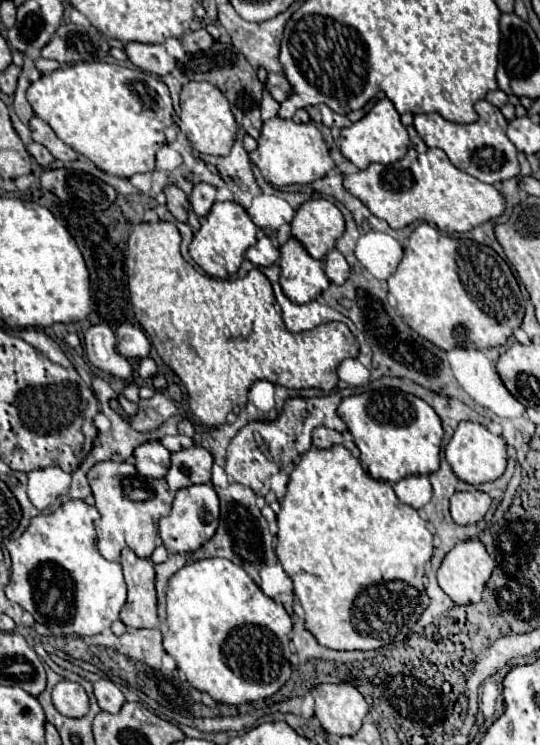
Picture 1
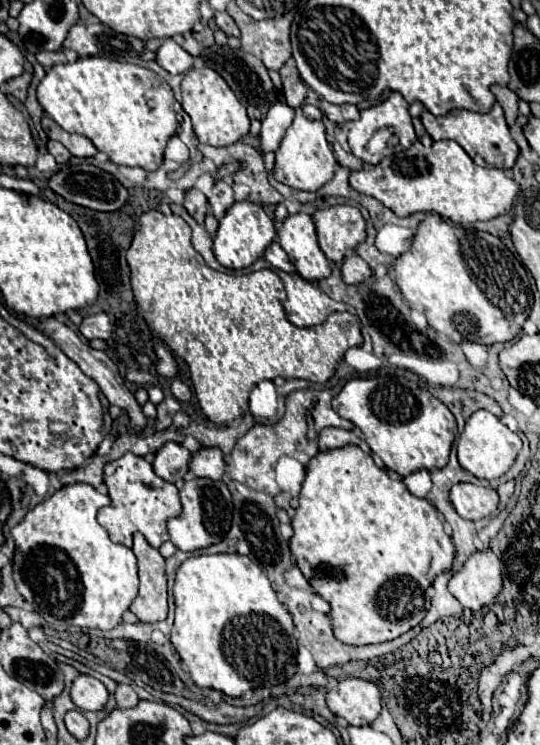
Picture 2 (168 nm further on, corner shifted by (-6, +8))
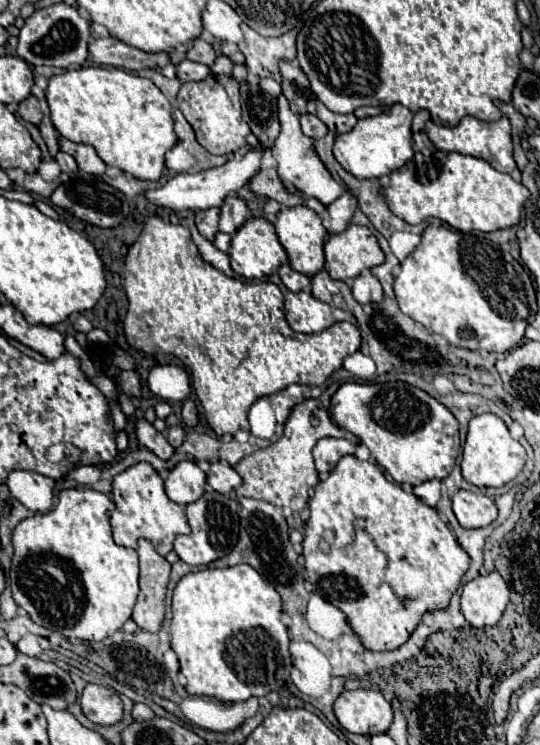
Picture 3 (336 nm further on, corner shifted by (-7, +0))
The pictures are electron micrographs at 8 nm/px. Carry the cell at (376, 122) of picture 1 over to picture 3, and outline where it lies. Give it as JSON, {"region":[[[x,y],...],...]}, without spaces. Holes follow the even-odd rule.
{"region":[[[398,103],[376,117],[360,119],[352,131],[336,137],[334,157],[346,171],[356,175],[358,179],[376,179],[382,175],[390,175],[394,169],[400,169],[406,161],[410,161],[410,157],[414,157],[410,123],[410,109]]]}

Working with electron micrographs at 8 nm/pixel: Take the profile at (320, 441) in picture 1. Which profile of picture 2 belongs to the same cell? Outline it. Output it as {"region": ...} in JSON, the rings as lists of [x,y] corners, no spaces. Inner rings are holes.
{"region":[[[327,427],[319,433],[319,451],[331,451],[337,447],[345,447],[353,443],[353,433],[345,431],[345,429],[337,429],[337,427]]]}

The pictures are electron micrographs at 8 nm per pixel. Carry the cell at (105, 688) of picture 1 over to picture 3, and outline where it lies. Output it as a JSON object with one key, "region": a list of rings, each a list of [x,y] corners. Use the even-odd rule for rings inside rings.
{"region":[[[134,703],[134,707],[132,707],[132,717],[134,717],[136,721],[146,721],[146,719],[154,717],[154,711],[148,709],[148,705],[144,705],[144,703]]]}

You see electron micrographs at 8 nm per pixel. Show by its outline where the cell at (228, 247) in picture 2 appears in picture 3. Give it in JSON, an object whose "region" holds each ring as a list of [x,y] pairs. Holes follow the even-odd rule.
{"region":[[[252,217],[242,227],[238,227],[238,231],[232,235],[228,255],[232,271],[246,279],[260,279],[264,275],[270,275],[274,269],[278,269],[282,263],[288,261],[288,255],[278,241],[274,225],[264,217]]]}

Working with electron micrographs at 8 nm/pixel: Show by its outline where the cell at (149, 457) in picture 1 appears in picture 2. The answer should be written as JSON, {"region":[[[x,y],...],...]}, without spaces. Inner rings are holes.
{"region":[[[167,443],[161,451],[155,453],[153,469],[159,477],[169,483],[177,483],[189,473],[189,457],[191,453],[179,443]]]}

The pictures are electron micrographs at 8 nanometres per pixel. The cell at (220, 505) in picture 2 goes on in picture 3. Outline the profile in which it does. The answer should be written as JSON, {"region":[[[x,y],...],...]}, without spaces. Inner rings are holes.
{"region":[[[206,491],[198,501],[186,505],[186,517],[192,527],[190,535],[178,535],[174,539],[174,551],[178,557],[188,565],[208,565],[224,555],[238,541],[238,501],[230,499],[228,495]]]}

